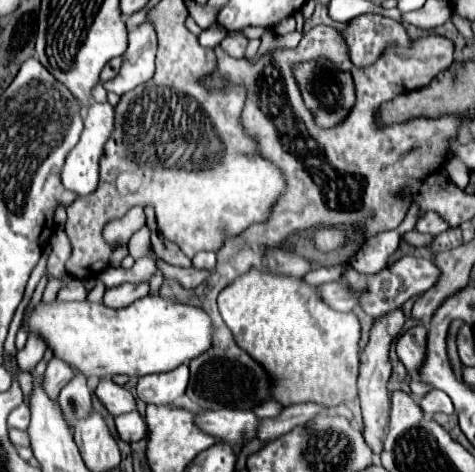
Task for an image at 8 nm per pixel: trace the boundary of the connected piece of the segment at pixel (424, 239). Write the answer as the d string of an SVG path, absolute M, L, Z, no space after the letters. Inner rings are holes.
M413 229L413 231L409 231L409 233L403 235L403 241L407 241L413 247L429 247L433 243L433 237L423 235L423 233L419 233L419 231Z

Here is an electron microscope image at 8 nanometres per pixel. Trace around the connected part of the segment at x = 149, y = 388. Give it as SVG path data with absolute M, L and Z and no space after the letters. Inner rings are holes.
M179 365L173 371L145 375L137 381L137 397L151 405L167 405L175 403L179 397L185 395L189 381L189 367Z

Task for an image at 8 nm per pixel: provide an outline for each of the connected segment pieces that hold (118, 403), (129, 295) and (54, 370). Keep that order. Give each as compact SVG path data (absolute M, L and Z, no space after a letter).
M111 379L99 381L99 385L95 387L95 395L111 415L123 415L135 411L133 395L125 387L113 383Z
M123 283L119 287L105 291L103 305L113 307L113 309L123 309L123 307L129 307L133 301L137 301L145 295L149 295L147 283Z
M51 359L45 371L45 393L49 393L49 397L53 397L53 401L57 401L57 393L73 379L75 371L63 363L61 359Z

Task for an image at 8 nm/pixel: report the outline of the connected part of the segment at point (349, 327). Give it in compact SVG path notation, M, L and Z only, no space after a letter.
M251 269L219 293L217 307L225 325L237 339L237 345L241 345L241 349L245 349L245 353L249 353L255 361L261 361L261 367L269 373L269 377L273 377L273 399L277 403L317 403L321 407L335 407L357 397L357 343L361 335L359 319L353 313L339 313L329 309L319 299L315 285L307 285L303 279L269 275Z

